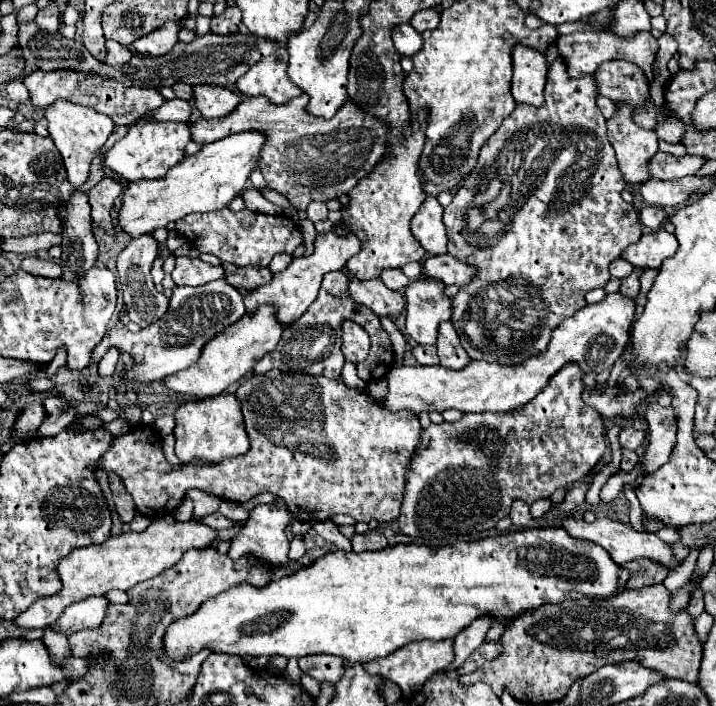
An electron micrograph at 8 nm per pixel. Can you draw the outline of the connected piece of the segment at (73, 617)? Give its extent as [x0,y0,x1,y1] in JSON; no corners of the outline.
[53,597,109,637]

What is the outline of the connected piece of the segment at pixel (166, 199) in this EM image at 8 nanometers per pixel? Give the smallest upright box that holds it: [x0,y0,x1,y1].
[117,131,265,239]

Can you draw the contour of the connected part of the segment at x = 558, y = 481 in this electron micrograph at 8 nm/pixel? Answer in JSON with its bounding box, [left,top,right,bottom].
[397,365,605,541]

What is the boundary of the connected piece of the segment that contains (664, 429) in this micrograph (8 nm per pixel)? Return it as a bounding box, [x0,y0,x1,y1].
[643,401,677,473]

